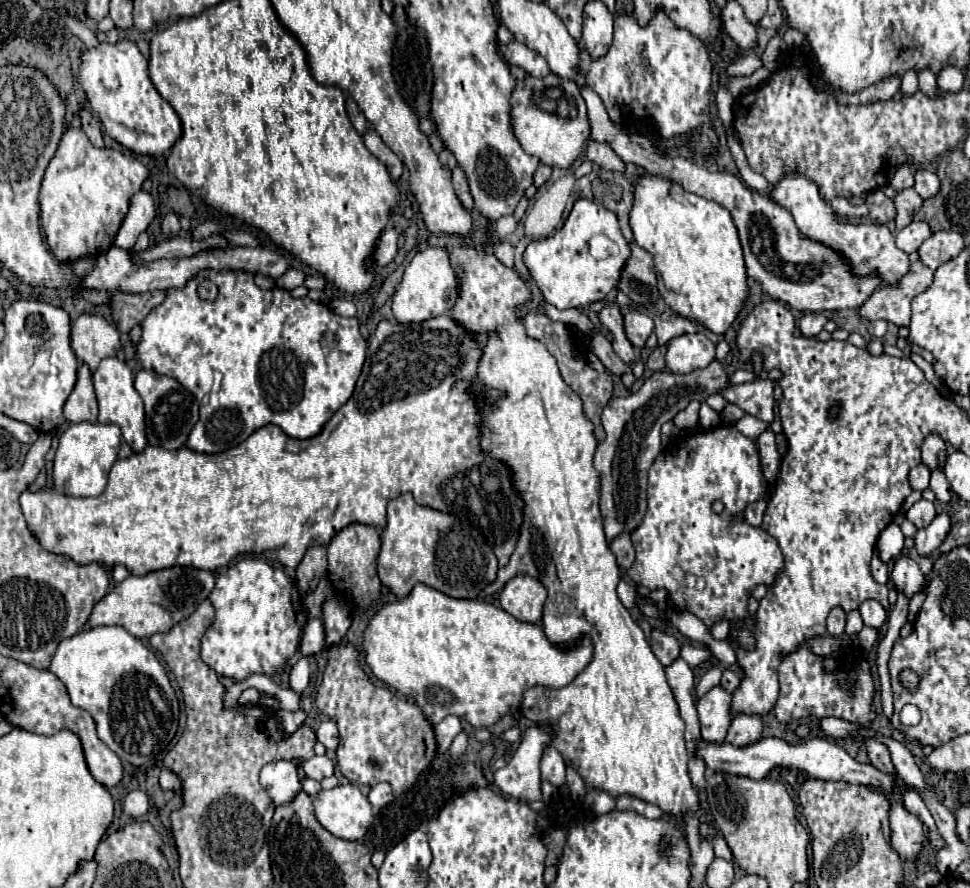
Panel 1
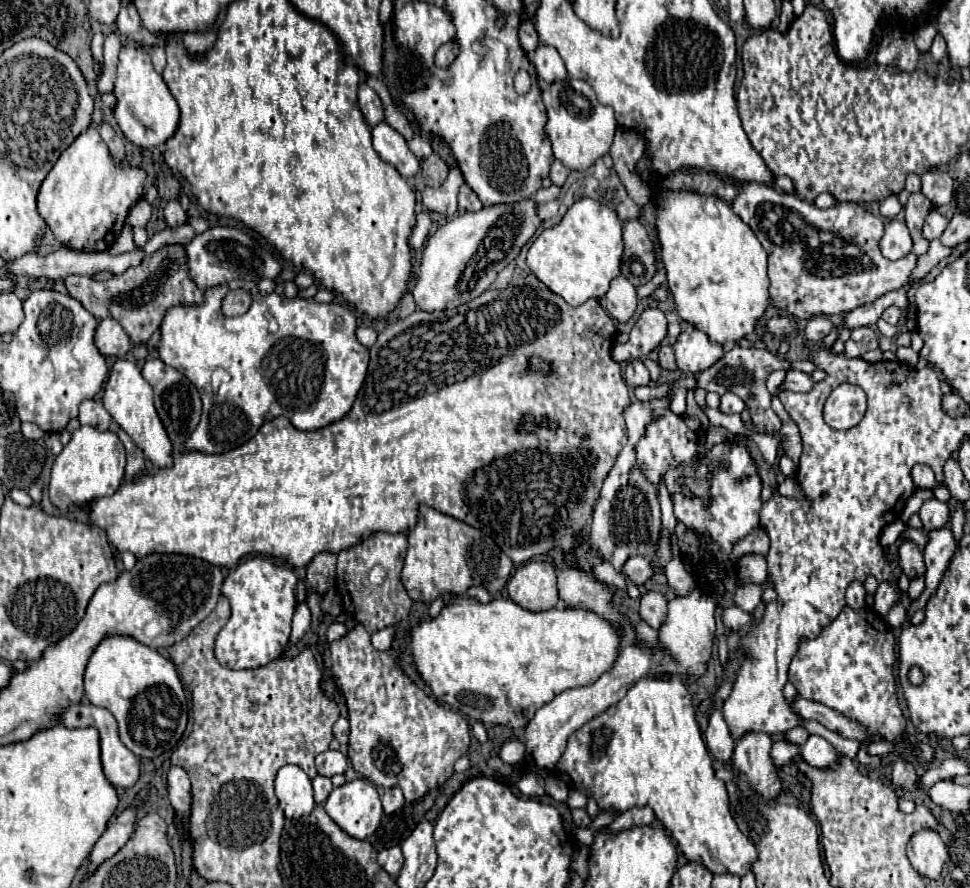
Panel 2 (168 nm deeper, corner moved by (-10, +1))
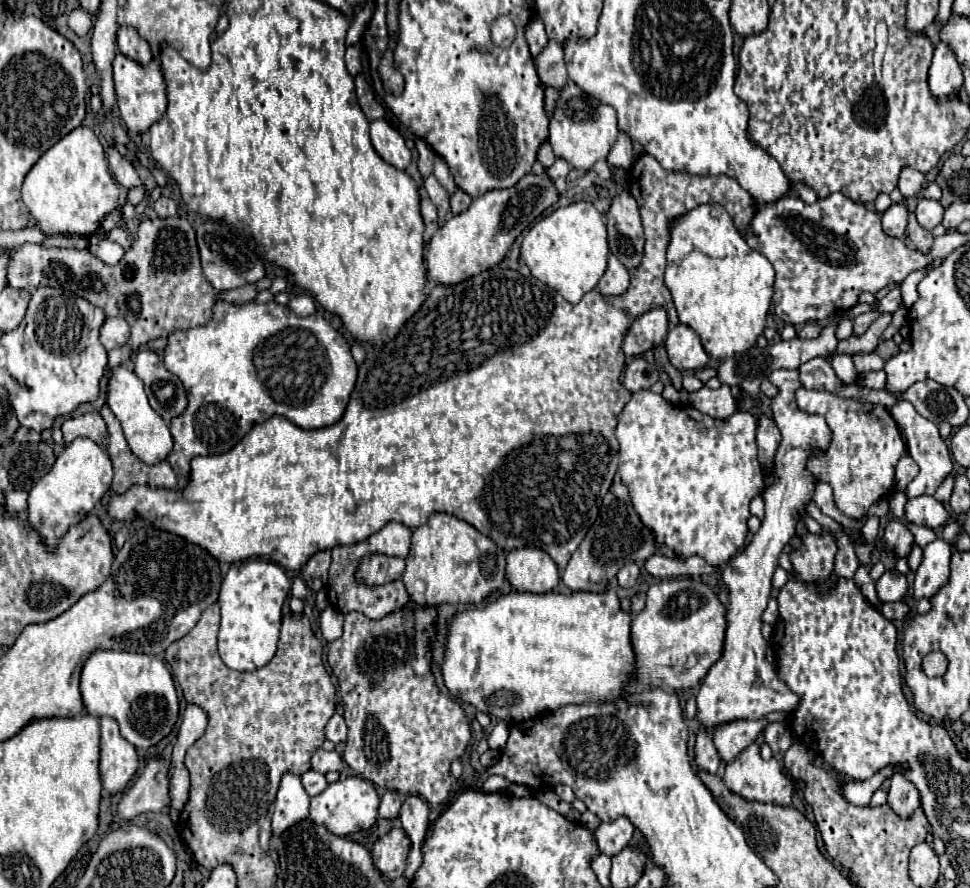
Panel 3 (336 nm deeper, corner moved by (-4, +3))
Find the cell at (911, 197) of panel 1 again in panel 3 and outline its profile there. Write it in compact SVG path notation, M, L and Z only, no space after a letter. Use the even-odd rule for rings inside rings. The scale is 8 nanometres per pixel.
M910 211L908 213L908 227L906 227L906 245L910 249L918 249L922 253L926 253L932 247L932 233L926 231L924 227L920 227L920 223L916 221L916 213Z

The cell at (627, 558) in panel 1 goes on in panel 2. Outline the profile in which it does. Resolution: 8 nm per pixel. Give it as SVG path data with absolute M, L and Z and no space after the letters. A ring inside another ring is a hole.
M630 557L622 569L622 573L628 577L628 581L632 581L634 585L642 585L652 577L652 567L646 559L642 557Z

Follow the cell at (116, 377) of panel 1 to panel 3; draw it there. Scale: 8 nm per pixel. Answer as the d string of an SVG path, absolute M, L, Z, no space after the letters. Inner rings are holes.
M118 365L116 369L112 369L110 379L108 379L106 403L108 403L110 411L116 415L116 419L122 423L126 441L128 441L132 453L140 461L144 461L148 465L156 465L168 457L168 453L172 451L170 429L162 421L162 417L148 405L148 397L144 393L144 383L140 381L140 377L136 377L134 371L130 371L124 365Z

